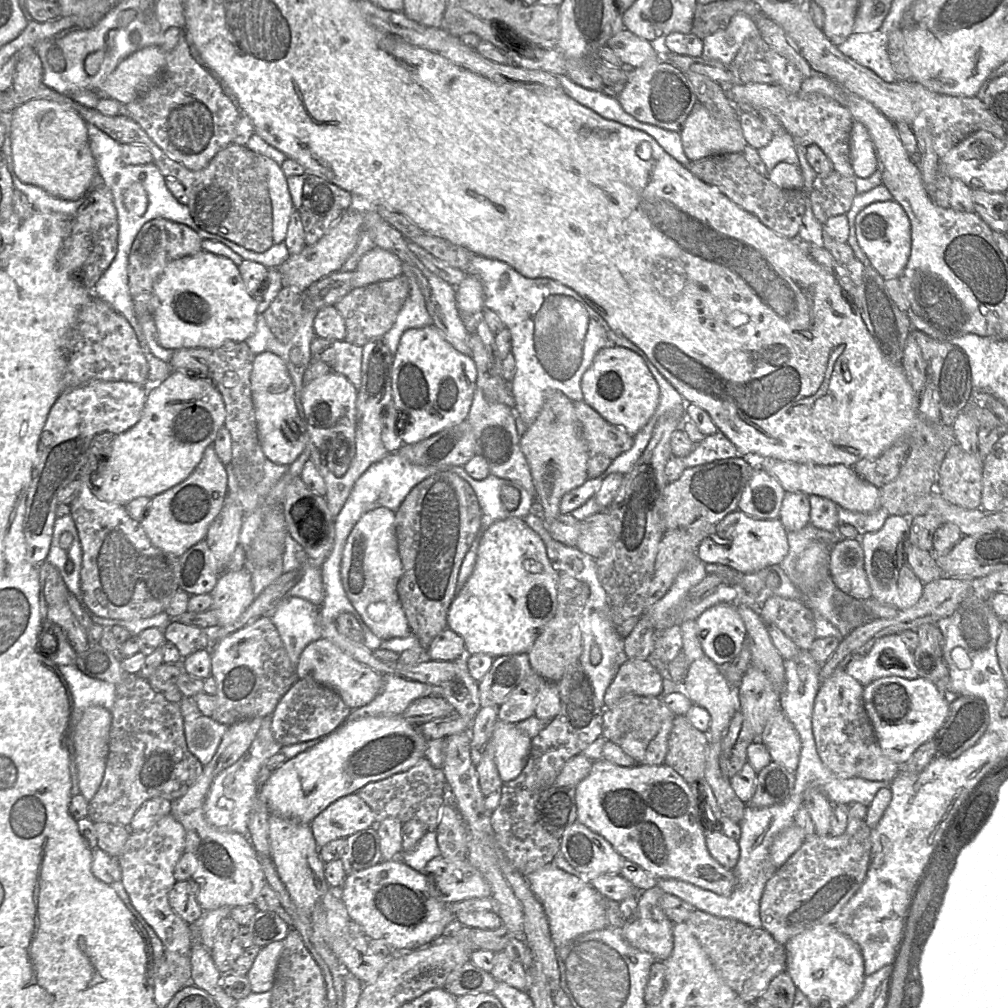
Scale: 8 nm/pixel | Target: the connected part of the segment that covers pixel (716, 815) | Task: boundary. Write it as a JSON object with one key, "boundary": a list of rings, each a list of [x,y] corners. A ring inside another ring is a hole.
{"boundary":[[[704,777],[700,778],[690,786],[699,812],[700,822],[706,834],[721,830],[723,812],[706,779]]]}

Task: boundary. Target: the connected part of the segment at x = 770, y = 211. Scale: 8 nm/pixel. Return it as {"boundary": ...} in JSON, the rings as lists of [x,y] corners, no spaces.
{"boundary":[[[726,153],[691,161],[688,170],[703,182],[719,189],[731,201],[755,215],[775,233],[792,239],[797,236],[810,199],[805,190],[785,189],[774,185],[767,176],[758,173],[742,153]]]}

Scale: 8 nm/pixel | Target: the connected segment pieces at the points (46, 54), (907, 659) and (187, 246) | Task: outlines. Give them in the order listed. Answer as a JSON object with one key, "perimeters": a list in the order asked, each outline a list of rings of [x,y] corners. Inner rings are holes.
{"perimeters":[[[[117,1],[92,28],[71,31],[62,37],[39,42],[35,46],[35,51],[42,64],[42,84],[71,97],[74,102],[95,109],[100,98],[94,91],[104,83],[123,59],[140,50],[140,46],[136,45],[136,40],[140,38],[139,28],[135,26],[135,22],[130,23],[134,16],[133,12],[134,8],[120,6],[120,1]],[[96,51],[104,51],[104,56],[98,71],[90,76],[85,71],[84,62],[89,54]]],[[[891,634],[873,641],[865,655],[852,656],[845,671],[864,687],[872,681],[891,676],[907,679],[918,678],[913,652],[902,641],[899,634]]],[[[164,218],[146,222],[135,237],[128,257],[128,286],[134,312],[140,316],[154,315],[153,288],[165,267],[172,261],[200,252],[202,239],[186,225]]]]}

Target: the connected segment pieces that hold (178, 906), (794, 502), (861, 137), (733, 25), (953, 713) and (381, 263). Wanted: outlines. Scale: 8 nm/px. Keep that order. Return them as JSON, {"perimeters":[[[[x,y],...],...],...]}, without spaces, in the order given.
{"perimeters":[[[[192,879],[176,881],[169,892],[168,899],[172,909],[186,923],[195,923],[203,910],[197,901],[198,885]]],[[[785,492],[779,520],[786,531],[798,531],[810,523],[809,495],[801,492]]],[[[854,121],[850,136],[850,158],[855,176],[870,177],[878,168],[878,159],[867,128]]],[[[744,13],[731,17],[729,23],[703,40],[701,56],[718,60],[730,67],[742,44],[749,38],[759,35],[754,20]]],[[[964,695],[950,699],[948,716],[935,736],[935,757],[960,756],[979,740],[989,722],[988,708],[981,698]]],[[[375,246],[359,261],[352,278],[352,287],[359,288],[402,275],[402,261],[394,253]]]]}

